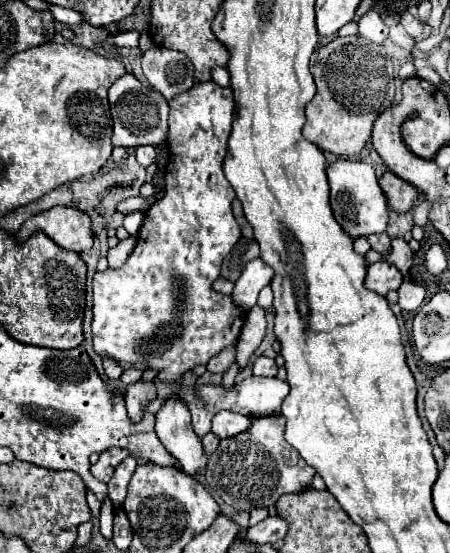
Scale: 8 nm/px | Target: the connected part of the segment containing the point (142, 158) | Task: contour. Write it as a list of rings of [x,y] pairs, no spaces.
[[[137,147],[137,161],[143,167],[149,167],[155,161],[155,153],[157,153],[157,147]]]

